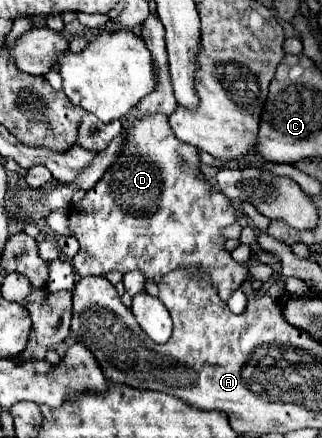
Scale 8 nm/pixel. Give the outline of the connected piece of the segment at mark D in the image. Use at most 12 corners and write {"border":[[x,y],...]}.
{"border":[[164,114],[70,208],[78,276],[250,276],[238,212]]}

